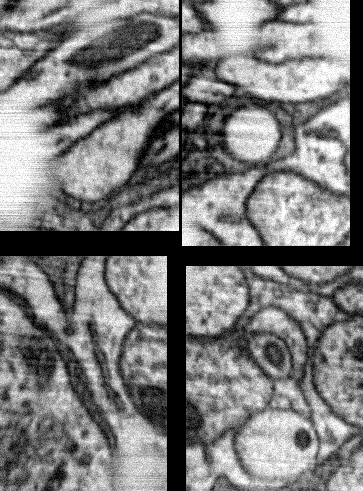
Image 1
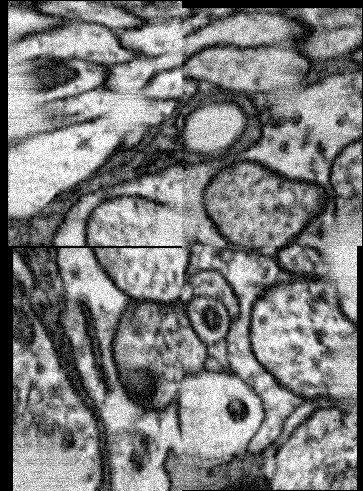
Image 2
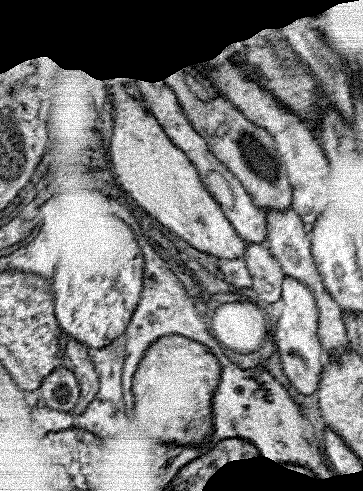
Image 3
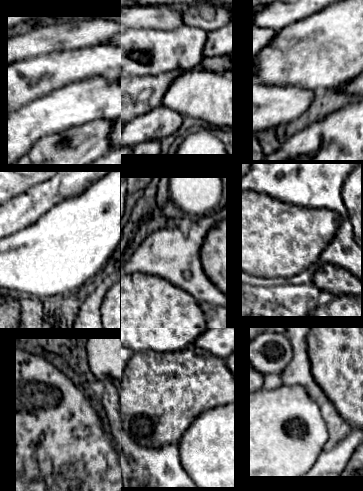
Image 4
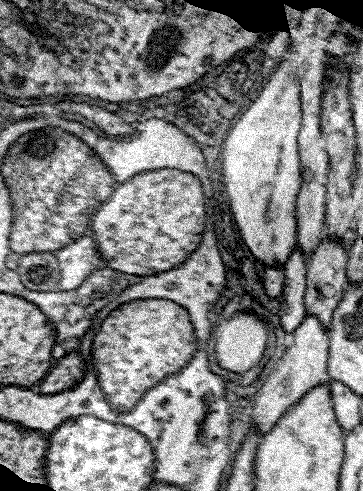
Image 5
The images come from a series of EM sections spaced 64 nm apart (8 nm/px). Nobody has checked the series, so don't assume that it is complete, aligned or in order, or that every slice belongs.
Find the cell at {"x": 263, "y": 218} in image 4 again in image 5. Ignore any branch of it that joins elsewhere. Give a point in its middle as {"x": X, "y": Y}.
{"x": 141, "y": 341}

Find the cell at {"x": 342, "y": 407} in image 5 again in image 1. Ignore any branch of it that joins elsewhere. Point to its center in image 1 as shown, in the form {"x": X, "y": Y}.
{"x": 305, "y": 12}

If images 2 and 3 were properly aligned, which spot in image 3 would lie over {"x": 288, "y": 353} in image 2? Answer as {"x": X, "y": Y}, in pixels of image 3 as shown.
{"x": 55, "y": 462}

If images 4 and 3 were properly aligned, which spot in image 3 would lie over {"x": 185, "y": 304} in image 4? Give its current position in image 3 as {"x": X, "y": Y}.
{"x": 121, "y": 319}

